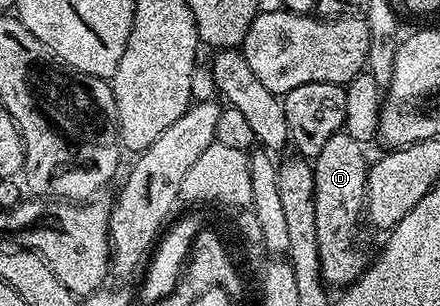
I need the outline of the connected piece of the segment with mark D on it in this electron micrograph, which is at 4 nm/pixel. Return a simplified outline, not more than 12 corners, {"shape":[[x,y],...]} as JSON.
{"shape":[[344,129],[312,160],[321,276],[344,289],[365,271],[353,248],[366,148]]}

